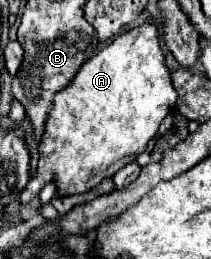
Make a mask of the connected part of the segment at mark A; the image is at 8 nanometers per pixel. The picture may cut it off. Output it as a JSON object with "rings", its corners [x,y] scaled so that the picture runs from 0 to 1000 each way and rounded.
{"rings":[[[678,93],[640,116],[592,124],[545,147],[517,178],[469,193],[422,239],[403,239],[336,324],[318,324],[251,378],[251,417],[213,471],[213,510],[185,556],[175,656],[128,710],[128,726],[175,757],[175,741],[261,695],[270,749],[336,757],[393,749],[450,726],[488,687],[526,687],[583,641],[630,625],[744,517],[763,463],[829,417],[839,355],[810,324],[801,270],[782,255],[782,216],[754,178],[754,108]]]}

